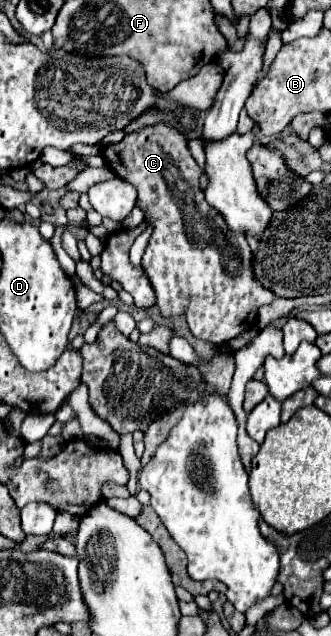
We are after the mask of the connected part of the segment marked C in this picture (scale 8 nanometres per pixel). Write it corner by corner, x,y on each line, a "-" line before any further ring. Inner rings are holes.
158,124
152,128
144,128
138,134
128,134
122,142
108,146
102,156
116,176
124,178
136,188
138,194
136,206
142,208
146,218
150,218
154,224
154,234
142,256
142,268
150,278
150,284
156,295
156,305
162,316
184,314
192,336
206,340
210,344
224,344
234,336
238,336
240,332
252,328
256,324
258,308
270,304
276,296
254,280
252,252
244,234
228,230
220,212
214,210
204,200
204,192
200,190
198,184
202,170
198,168
188,150
186,136
178,128
172,128
168,124

